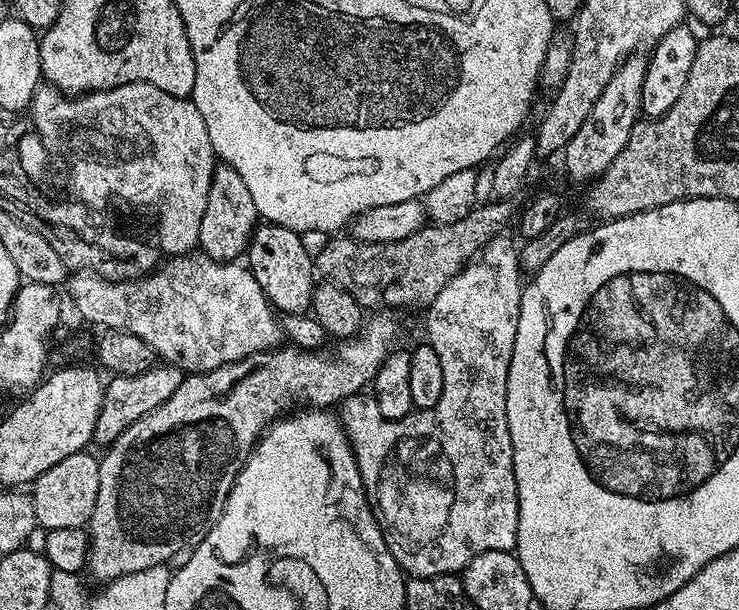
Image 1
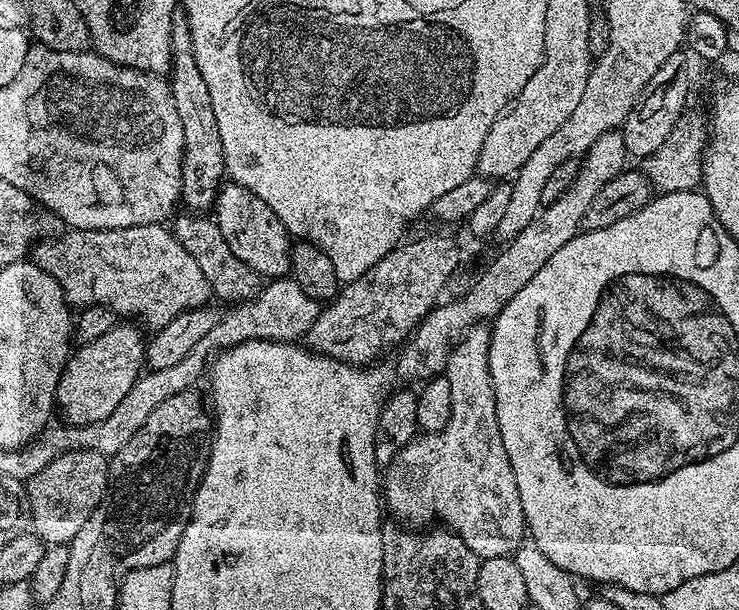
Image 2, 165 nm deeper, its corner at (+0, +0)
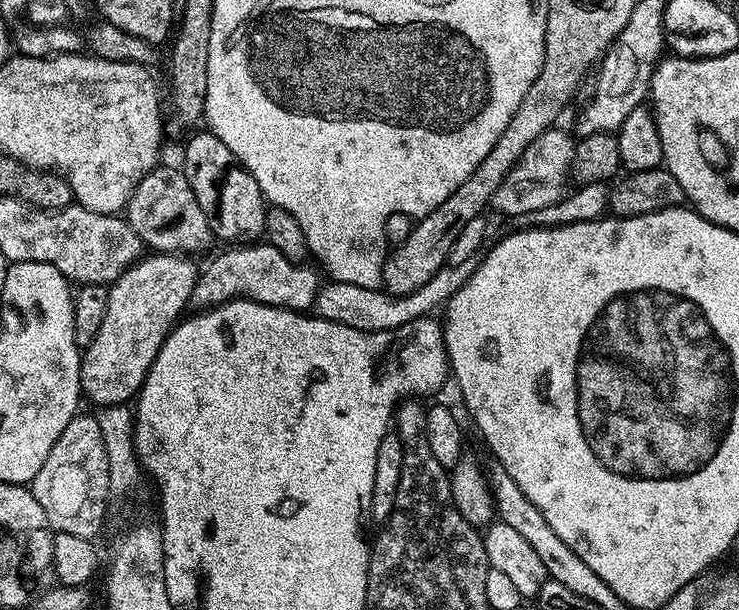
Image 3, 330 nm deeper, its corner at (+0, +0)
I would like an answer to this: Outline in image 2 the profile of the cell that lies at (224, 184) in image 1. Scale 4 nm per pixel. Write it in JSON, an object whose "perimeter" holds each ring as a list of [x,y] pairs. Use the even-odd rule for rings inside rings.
{"perimeter":[[[182,10],[172,15],[170,22],[170,42],[172,43],[172,71],[170,87],[174,98],[174,108],[182,121],[182,138],[184,139],[184,157],[182,158],[182,186],[180,194],[183,203],[193,213],[204,214],[216,203],[216,196],[226,180],[222,134],[218,131],[218,118],[214,114],[214,102],[210,102],[210,90],[198,70],[194,58],[190,22]]]}

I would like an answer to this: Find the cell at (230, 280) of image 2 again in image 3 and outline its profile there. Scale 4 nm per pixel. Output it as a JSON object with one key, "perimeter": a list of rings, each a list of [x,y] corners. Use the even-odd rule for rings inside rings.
{"perimeter":[[[160,164],[144,175],[128,200],[124,216],[145,247],[158,254],[188,256],[204,251],[214,240],[206,214],[179,167]]]}

